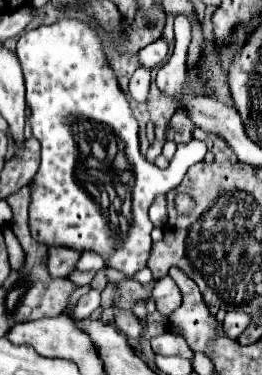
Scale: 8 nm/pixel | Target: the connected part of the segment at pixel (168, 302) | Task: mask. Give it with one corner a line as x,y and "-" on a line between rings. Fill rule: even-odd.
165,276
165,278
155,282
155,288
151,292
151,300
157,304
157,310
163,316
173,314
181,306
181,292
175,286
171,276

